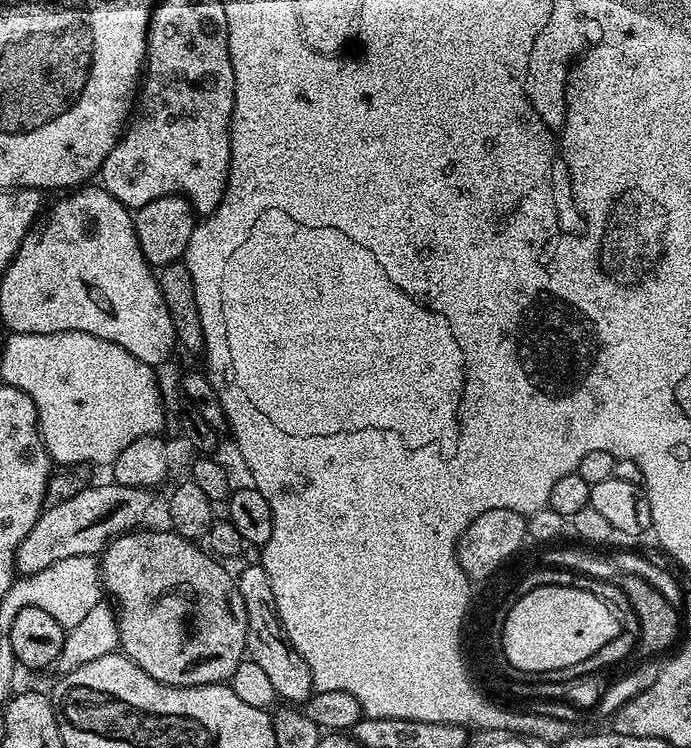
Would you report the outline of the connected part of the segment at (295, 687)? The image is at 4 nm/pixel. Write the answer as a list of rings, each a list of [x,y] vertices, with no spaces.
[[[263,563],[248,564],[235,577],[238,594],[242,594],[242,602],[246,606],[246,656],[258,663],[270,680],[270,686],[281,701],[292,706],[303,706],[313,696],[312,675],[310,666],[294,650],[288,641],[274,606],[274,590],[270,590],[270,577],[266,574]]]

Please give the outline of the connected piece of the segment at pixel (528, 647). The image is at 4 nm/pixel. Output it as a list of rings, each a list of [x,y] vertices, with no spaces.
[[[547,584],[541,588],[530,590],[530,594],[526,594],[522,598],[518,598],[518,602],[513,604],[509,612],[509,616],[505,618],[503,631],[503,646],[506,658],[511,662],[515,670],[519,673],[535,674],[538,672],[547,672],[548,670],[562,670],[564,666],[571,666],[576,662],[583,662],[590,655],[595,654],[601,650],[602,646],[610,642],[614,637],[621,635],[622,628],[620,628],[620,620],[616,617],[617,609],[609,604],[607,600],[598,598],[594,594],[590,594],[586,590],[578,590],[570,586],[558,586],[557,584]]]

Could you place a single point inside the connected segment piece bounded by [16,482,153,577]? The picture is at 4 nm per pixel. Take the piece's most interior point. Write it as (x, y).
(82, 526)

